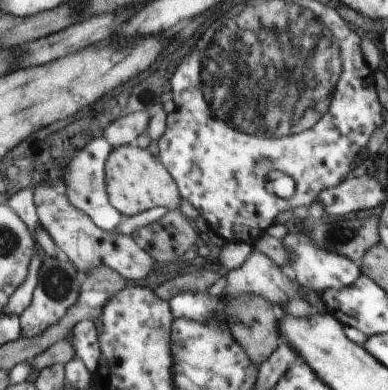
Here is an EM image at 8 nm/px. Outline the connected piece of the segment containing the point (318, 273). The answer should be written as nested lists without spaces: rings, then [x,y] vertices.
[[[306,231],[286,233],[285,237],[280,240],[289,254],[289,263],[287,265],[288,273],[291,274],[292,279],[300,286],[312,290],[318,295],[328,289],[340,290],[352,285],[360,275],[358,266],[354,266],[349,260],[331,253],[329,250],[315,247],[309,236],[303,233],[306,233]]]

